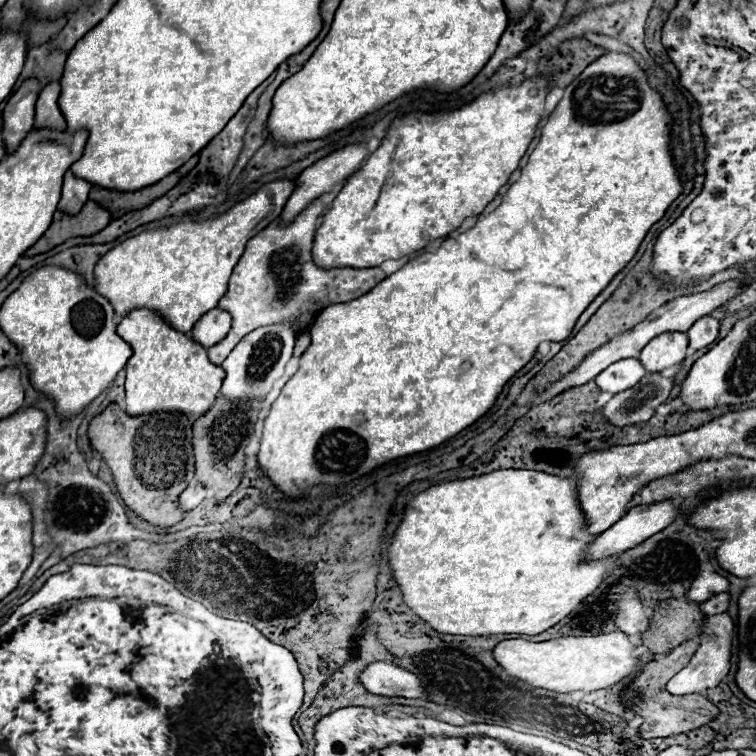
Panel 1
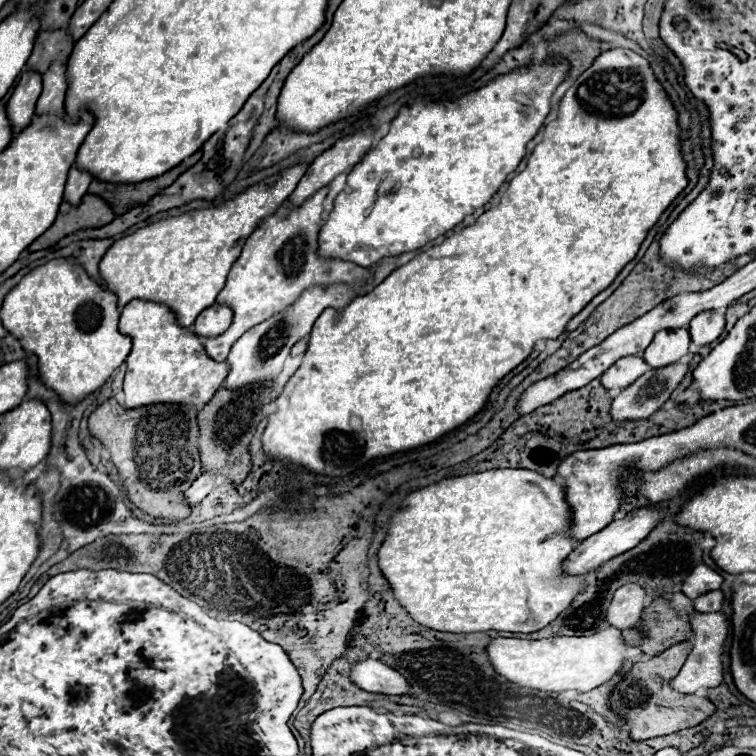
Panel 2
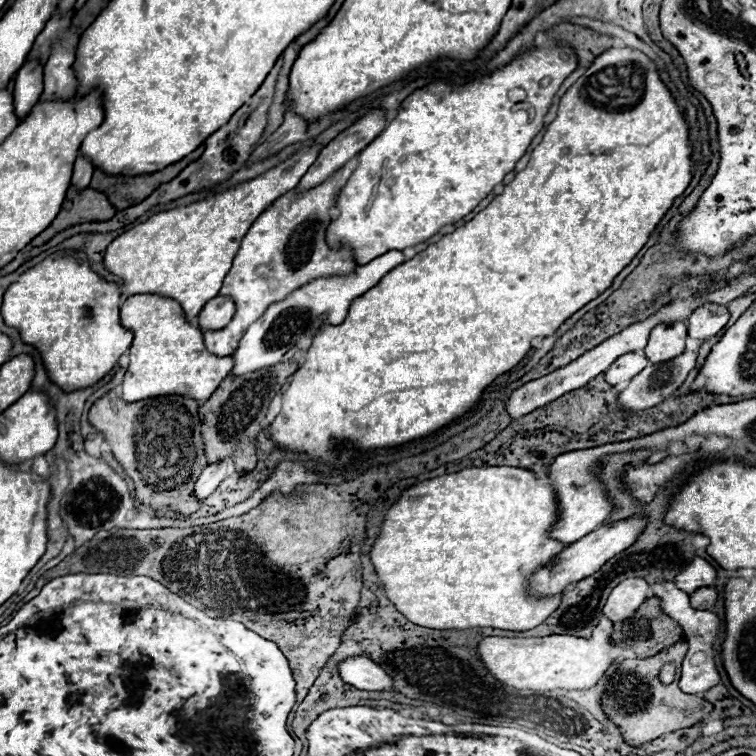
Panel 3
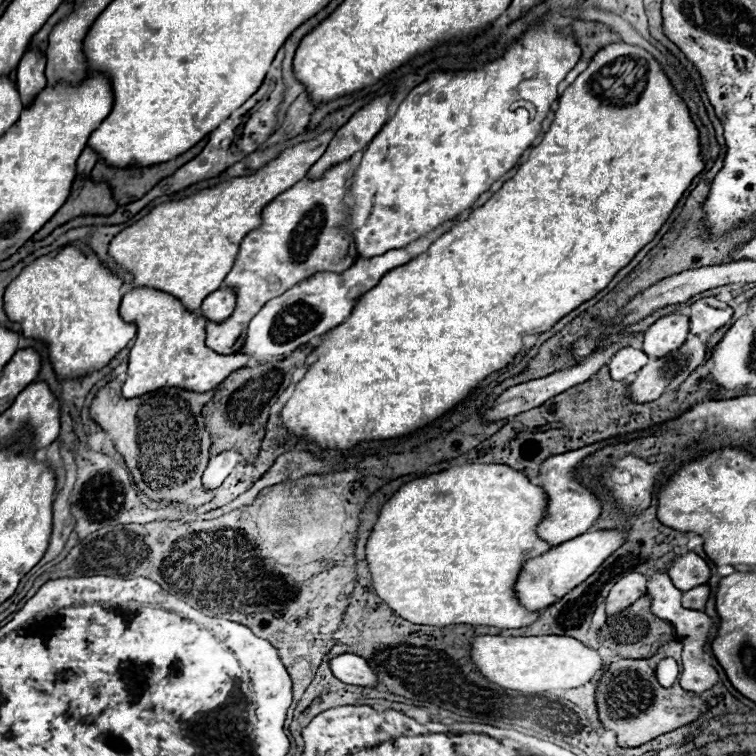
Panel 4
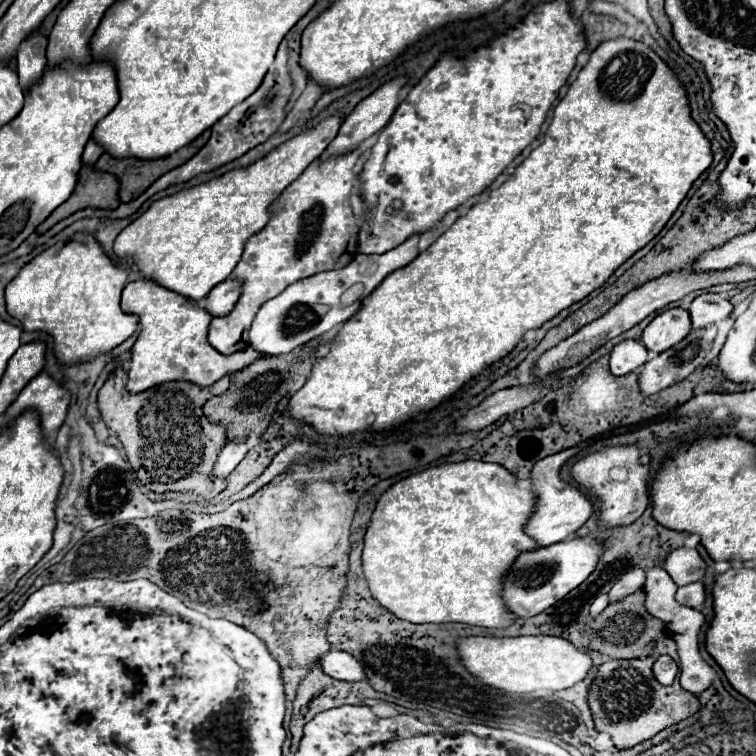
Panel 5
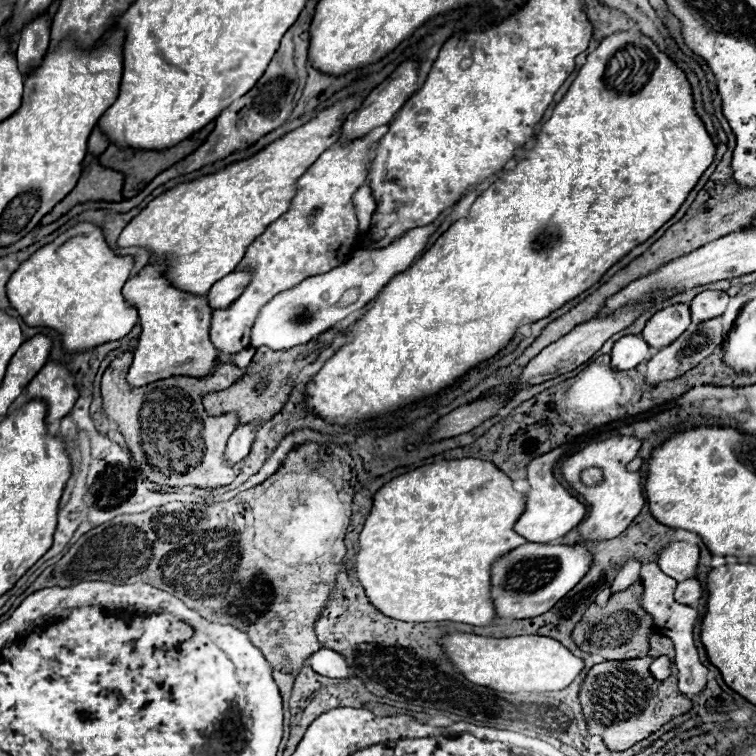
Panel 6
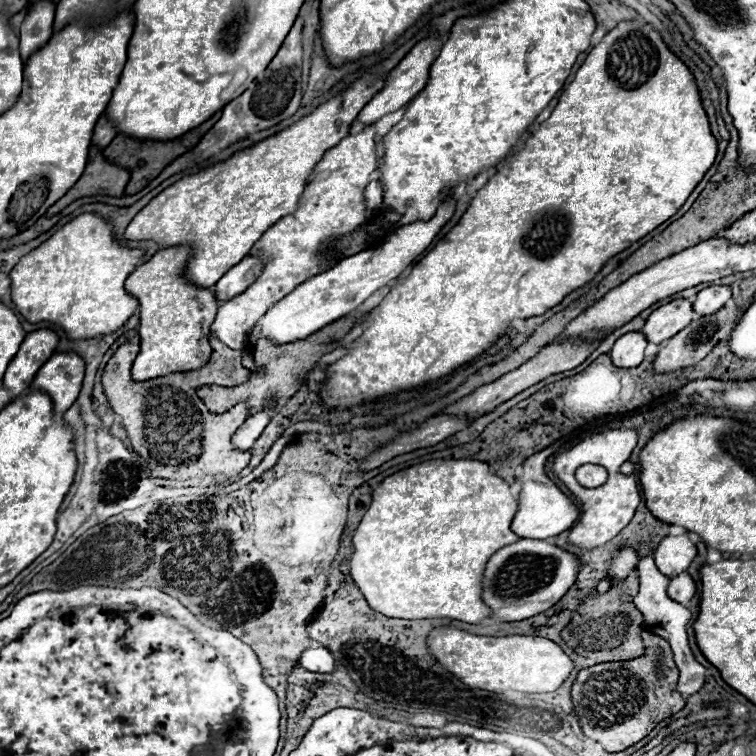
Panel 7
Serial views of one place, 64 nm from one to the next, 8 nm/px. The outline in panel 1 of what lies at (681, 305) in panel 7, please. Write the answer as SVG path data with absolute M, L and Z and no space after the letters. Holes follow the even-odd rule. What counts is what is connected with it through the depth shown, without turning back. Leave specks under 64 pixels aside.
M658 334L644 346L640 354L640 362L648 372L666 370L686 358L688 336L686 334Z

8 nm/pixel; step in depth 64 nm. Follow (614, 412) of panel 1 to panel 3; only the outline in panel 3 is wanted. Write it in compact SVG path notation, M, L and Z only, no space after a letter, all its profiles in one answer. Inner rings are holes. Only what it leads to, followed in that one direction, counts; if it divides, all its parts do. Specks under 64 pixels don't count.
M684 350L684 354L668 362L648 362L648 366L630 380L628 388L620 392L620 406L626 410L646 410L656 406L678 386L682 386L688 372L696 366L696 360L698 350Z

